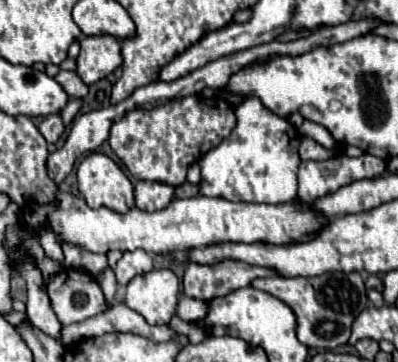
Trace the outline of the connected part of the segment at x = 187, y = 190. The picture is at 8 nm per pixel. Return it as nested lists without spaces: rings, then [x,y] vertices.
[[[182,183],[182,185],[178,185],[176,189],[174,189],[174,197],[176,199],[186,199],[186,197],[196,197],[198,195],[198,185],[192,185],[192,183]]]

